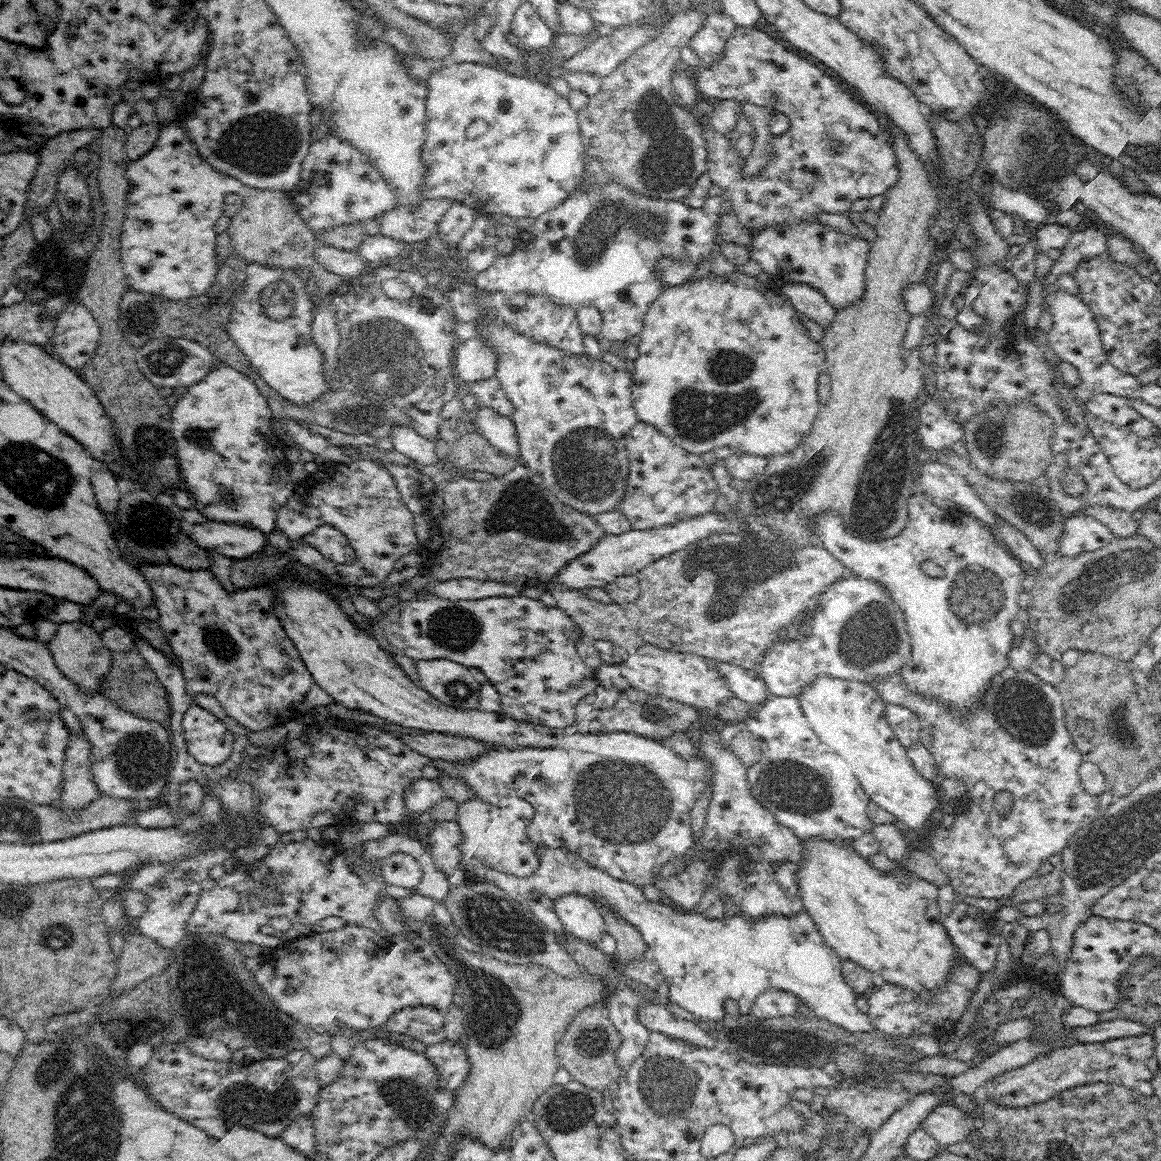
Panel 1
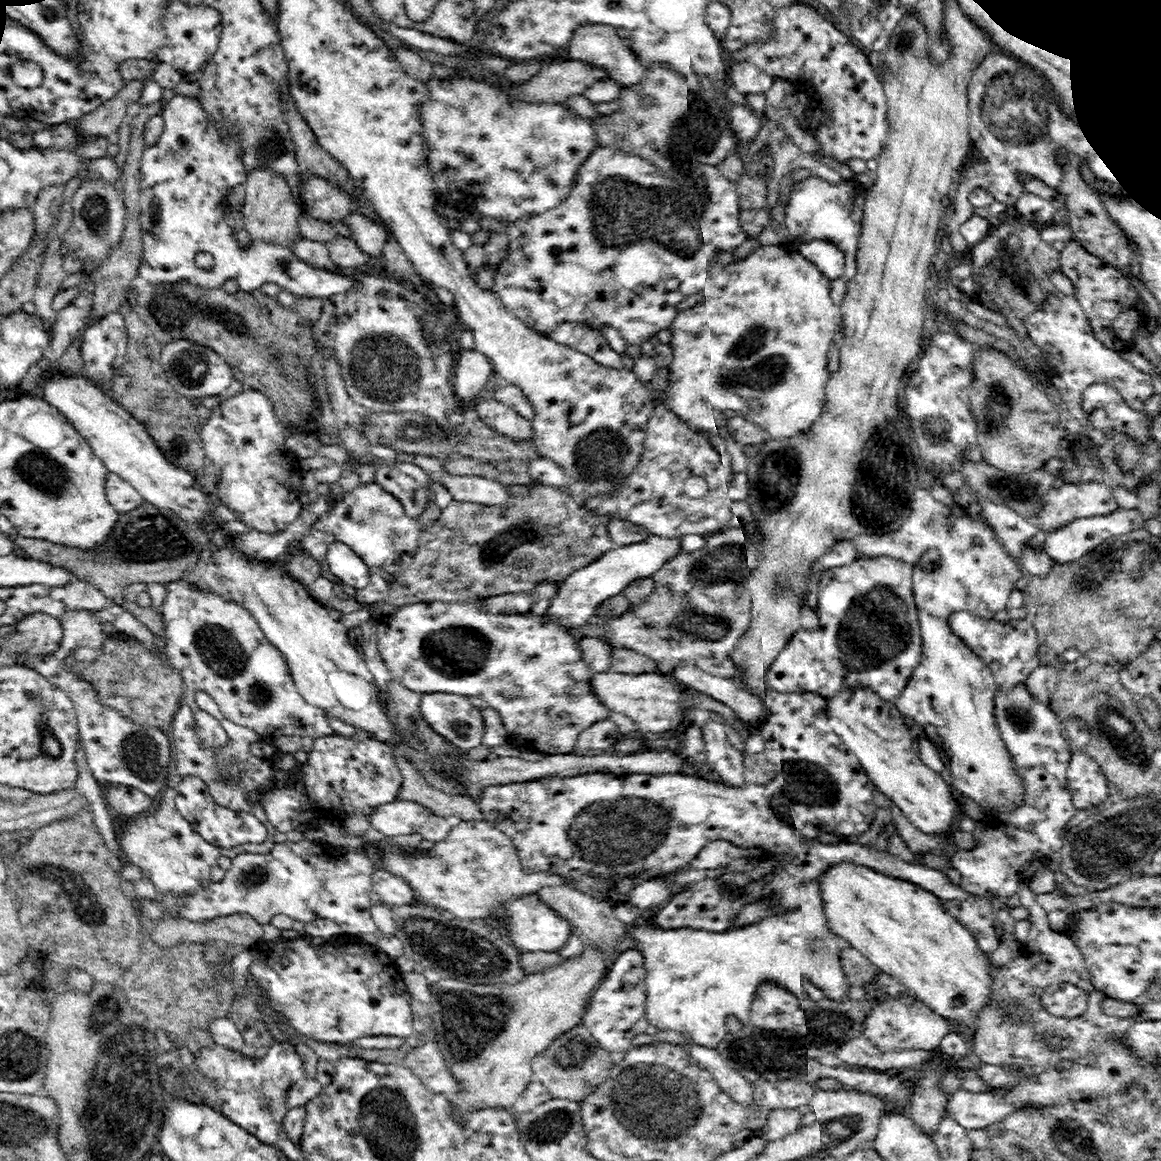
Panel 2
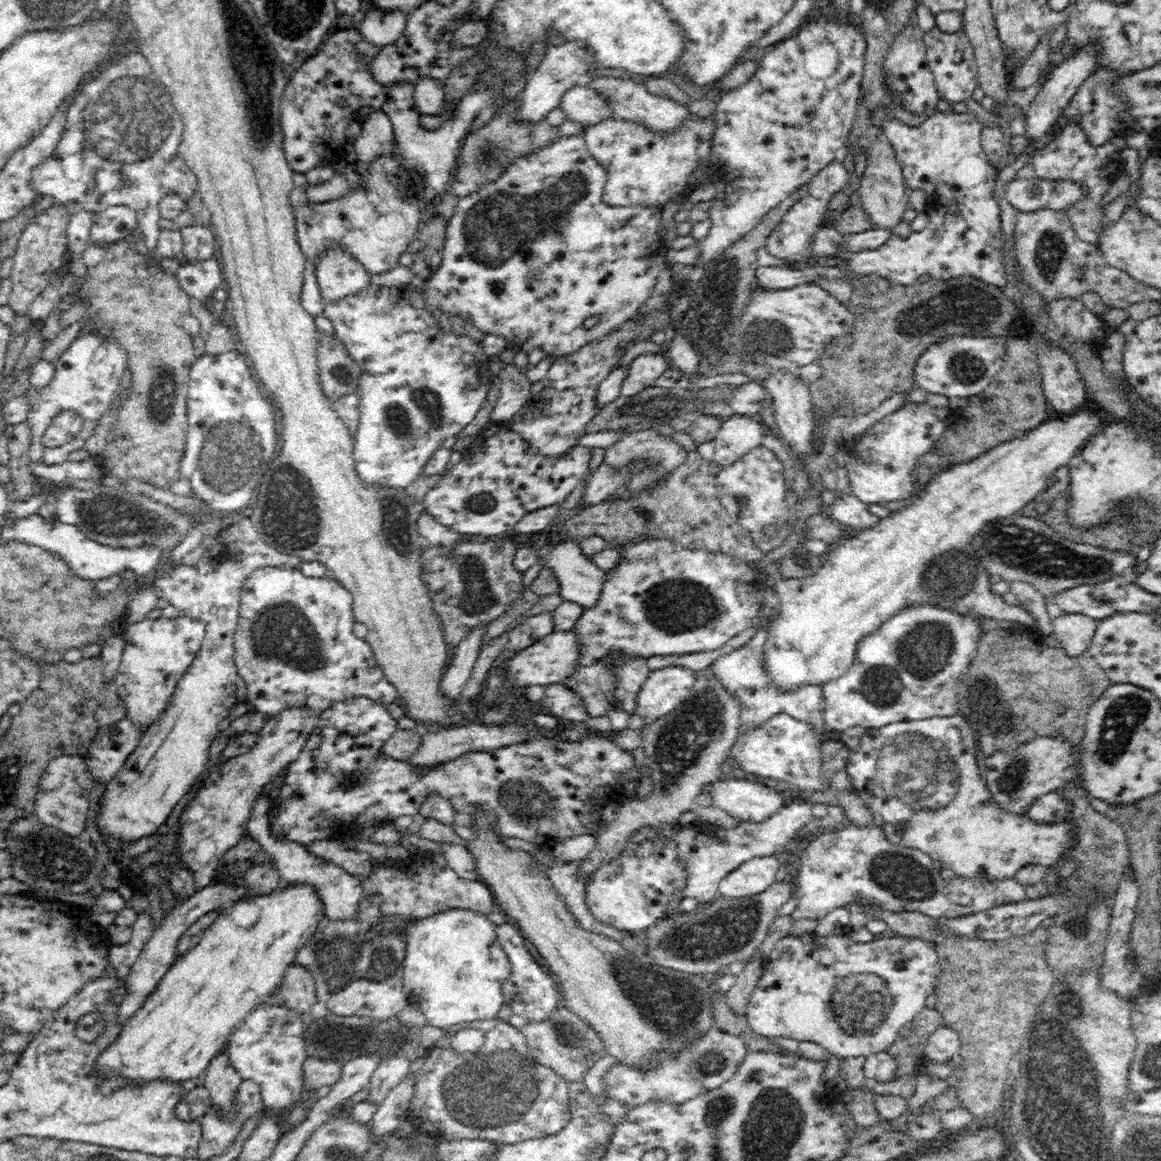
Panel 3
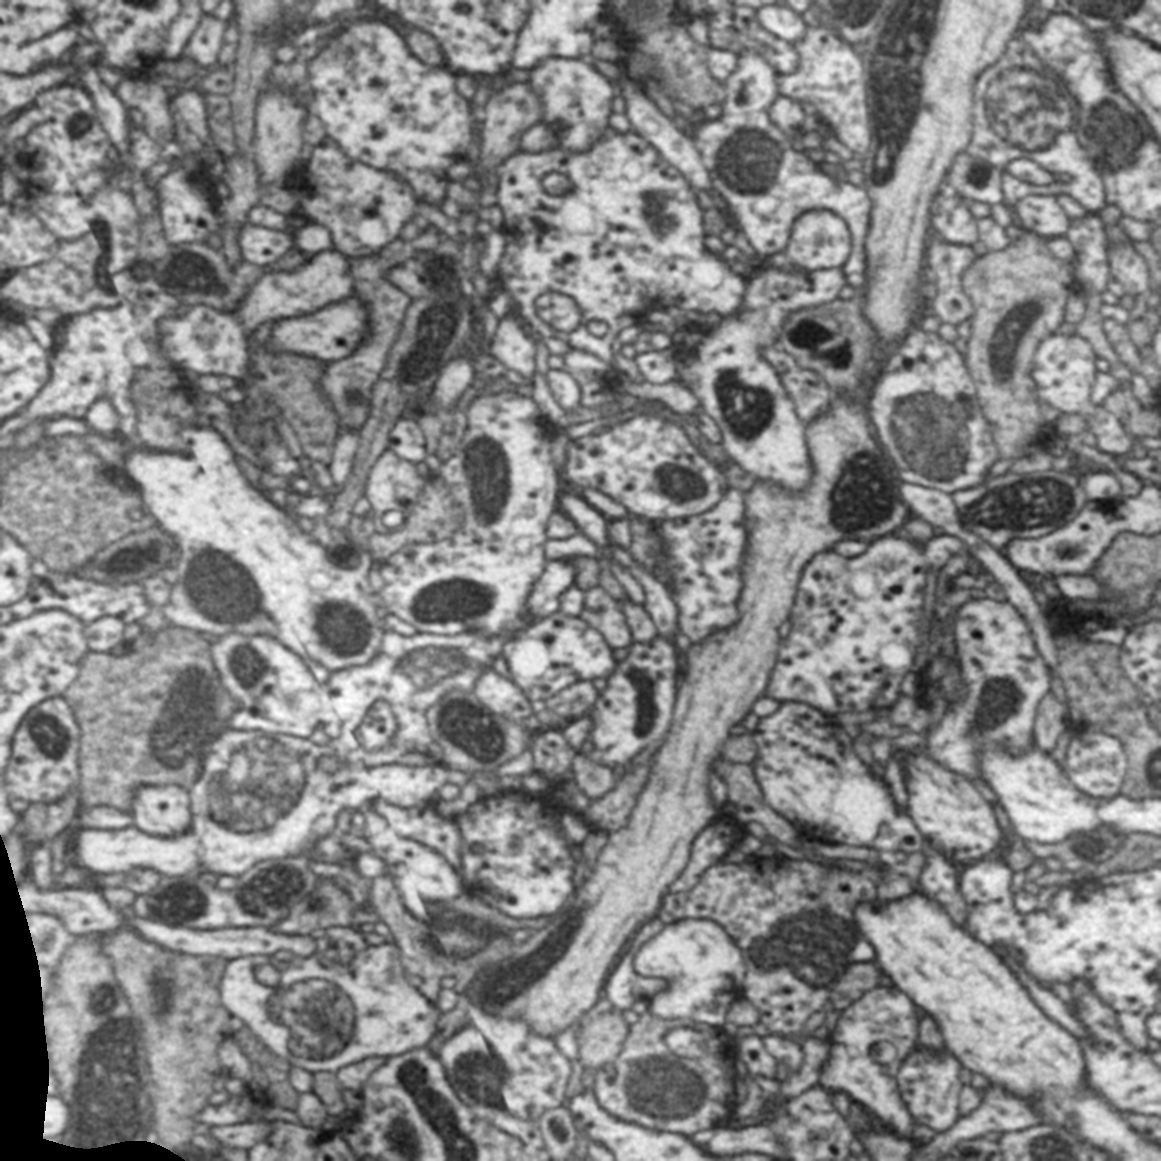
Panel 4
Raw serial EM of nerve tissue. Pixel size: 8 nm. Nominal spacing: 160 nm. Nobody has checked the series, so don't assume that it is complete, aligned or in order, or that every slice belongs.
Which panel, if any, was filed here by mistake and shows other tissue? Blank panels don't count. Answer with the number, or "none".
none

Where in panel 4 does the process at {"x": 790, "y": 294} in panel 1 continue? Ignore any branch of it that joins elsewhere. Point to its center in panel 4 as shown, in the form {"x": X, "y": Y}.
{"x": 818, "y": 240}

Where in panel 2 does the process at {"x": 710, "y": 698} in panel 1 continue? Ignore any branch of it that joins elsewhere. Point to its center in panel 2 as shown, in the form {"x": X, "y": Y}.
{"x": 658, "y": 702}

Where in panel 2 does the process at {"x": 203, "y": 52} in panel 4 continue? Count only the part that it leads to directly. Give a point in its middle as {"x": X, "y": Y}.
{"x": 130, "y": 18}

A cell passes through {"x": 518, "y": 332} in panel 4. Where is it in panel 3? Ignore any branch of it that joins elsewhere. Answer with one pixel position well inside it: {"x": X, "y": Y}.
{"x": 643, "y": 370}

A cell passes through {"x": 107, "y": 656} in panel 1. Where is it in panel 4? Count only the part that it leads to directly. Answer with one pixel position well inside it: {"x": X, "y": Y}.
{"x": 108, "y": 633}

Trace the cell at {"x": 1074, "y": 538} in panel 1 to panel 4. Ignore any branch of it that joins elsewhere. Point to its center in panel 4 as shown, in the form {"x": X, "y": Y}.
{"x": 1075, "y": 549}

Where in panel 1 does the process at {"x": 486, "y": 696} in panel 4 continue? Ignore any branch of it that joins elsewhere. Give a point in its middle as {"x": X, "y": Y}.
{"x": 453, "y": 684}

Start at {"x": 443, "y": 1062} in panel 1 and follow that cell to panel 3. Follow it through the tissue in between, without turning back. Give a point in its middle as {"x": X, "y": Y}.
{"x": 710, "y": 1062}

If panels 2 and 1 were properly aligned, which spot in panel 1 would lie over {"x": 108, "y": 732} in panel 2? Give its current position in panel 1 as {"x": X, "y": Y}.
{"x": 110, "y": 744}

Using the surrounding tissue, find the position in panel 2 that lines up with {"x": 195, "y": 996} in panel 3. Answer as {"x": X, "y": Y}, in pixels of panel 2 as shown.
{"x": 967, "y": 974}

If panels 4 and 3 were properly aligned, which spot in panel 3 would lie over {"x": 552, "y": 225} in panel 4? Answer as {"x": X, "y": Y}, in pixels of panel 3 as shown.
{"x": 608, "y": 240}

